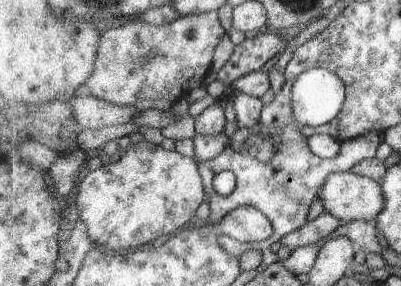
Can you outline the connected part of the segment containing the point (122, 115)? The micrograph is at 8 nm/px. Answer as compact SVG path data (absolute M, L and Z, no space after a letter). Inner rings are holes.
M82 91L70 102L75 118L83 128L99 130L105 126L119 126L132 122L139 114L139 108L121 106L100 99Z

